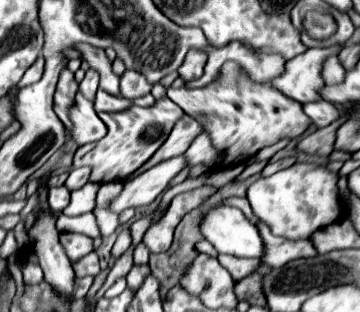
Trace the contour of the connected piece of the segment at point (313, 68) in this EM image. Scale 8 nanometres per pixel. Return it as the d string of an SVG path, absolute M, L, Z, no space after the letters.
M334 44L328 48L308 48L304 54L288 60L286 72L272 80L272 84L280 92L302 104L322 100L320 96L320 88L324 88L322 64L340 50L342 44Z

